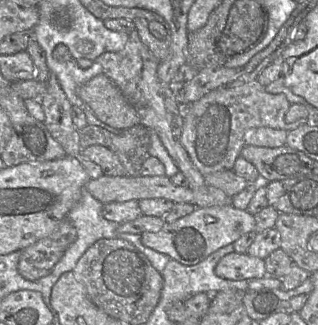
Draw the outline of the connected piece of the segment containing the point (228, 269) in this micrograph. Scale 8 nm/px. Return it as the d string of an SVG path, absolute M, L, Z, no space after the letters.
M232 252L217 263L215 274L229 280L251 280L266 274L265 261L248 253Z

